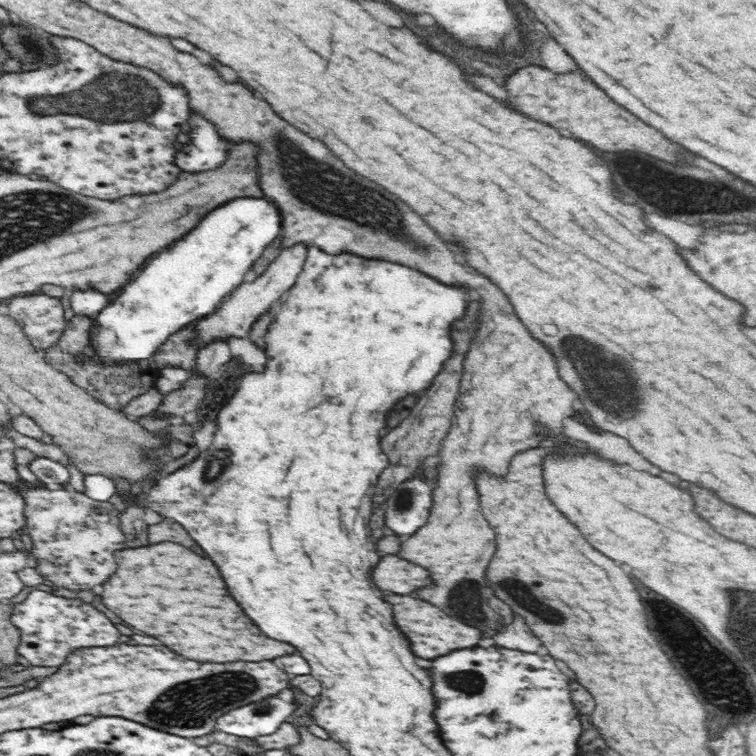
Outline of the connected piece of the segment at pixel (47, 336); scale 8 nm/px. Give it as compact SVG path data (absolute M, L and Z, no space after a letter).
M41 293L11 298L5 309L41 352L54 351L67 327L61 300Z

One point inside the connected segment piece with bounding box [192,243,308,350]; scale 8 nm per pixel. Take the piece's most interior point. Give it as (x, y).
(236, 315)

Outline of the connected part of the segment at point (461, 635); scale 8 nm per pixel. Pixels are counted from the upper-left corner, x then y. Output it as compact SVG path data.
M388 594L386 600L394 606L394 622L408 636L414 654L420 656L420 658L432 660L432 658L448 654L452 650L472 648L472 646L480 644L482 634L480 634L478 628L462 624L460 620L448 616L446 612L434 608L434 604L428 604L424 600L416 600L416 598L410 598L410 596L394 596L394 594Z

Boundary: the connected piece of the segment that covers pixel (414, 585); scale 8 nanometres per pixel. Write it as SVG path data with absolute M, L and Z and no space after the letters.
M384 556L384 560L380 560L380 564L378 564L378 568L374 568L374 582L378 588L390 590L394 594L412 594L418 588L430 586L430 572L420 568L418 564L398 558L398 556Z

